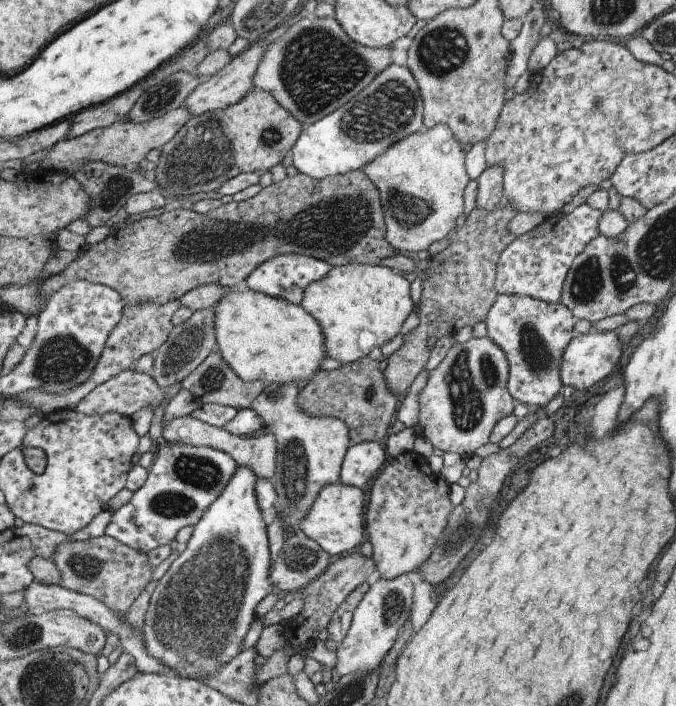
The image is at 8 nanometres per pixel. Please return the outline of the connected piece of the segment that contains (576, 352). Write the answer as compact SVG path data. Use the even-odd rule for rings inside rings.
M618 329L614 331L589 331L576 334L562 354L560 365L560 380L564 386L571 386L574 390L583 392L600 380L607 378L618 365L622 350L622 340L618 338Z

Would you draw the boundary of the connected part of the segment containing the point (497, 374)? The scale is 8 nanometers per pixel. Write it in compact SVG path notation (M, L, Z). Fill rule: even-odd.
M487 336L470 338L462 344L456 344L448 350L444 360L427 374L428 382L418 396L420 402L419 421L416 426L417 434L428 438L437 453L450 452L469 458L474 452L490 442L489 437L496 424L506 416L513 414L516 402L507 389L508 359L504 350L494 344Z

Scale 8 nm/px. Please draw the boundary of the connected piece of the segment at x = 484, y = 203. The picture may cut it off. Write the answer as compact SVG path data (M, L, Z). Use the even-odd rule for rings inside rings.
M487 166L477 178L477 183L476 207L492 212L494 206L503 202L504 170L502 166Z

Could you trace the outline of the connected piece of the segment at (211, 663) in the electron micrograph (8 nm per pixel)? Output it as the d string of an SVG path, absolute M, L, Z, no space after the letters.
M244 466L238 467L238 470L236 470L234 476L230 478L230 482L228 482L228 486L224 488L222 494L214 500L212 506L206 509L202 518L195 524L192 536L187 542L187 547L182 554L172 562L166 573L160 580L158 580L155 590L151 593L149 608L146 612L142 630L144 644L146 644L146 654L150 654L150 658L158 658L158 662L162 662L162 666L170 666L172 670L176 670L176 676L184 678L184 680L190 678L190 680L198 680L198 682L202 682L200 676L204 676L204 674L212 674L212 672L218 670L220 666L228 664L234 656L238 656L240 652L244 652L245 650L242 649L242 641L246 638L246 634L248 633L252 622L257 620L255 609L268 594L274 591L269 580L271 550L266 530L267 516L262 514L262 510L260 510L260 506L258 506L258 499L256 498L256 492L254 492L256 483L256 474L252 472L252 468L244 468Z

